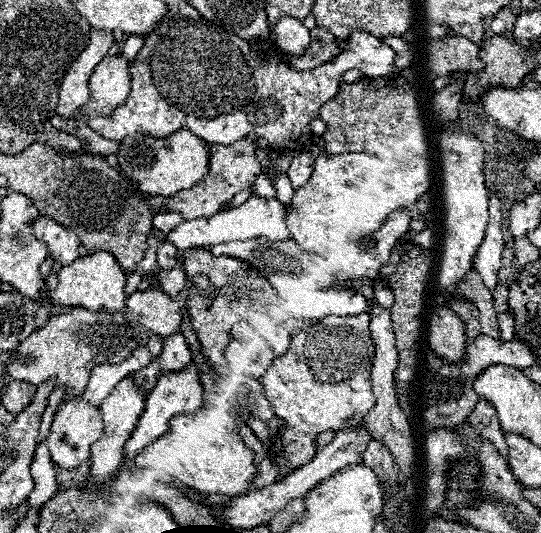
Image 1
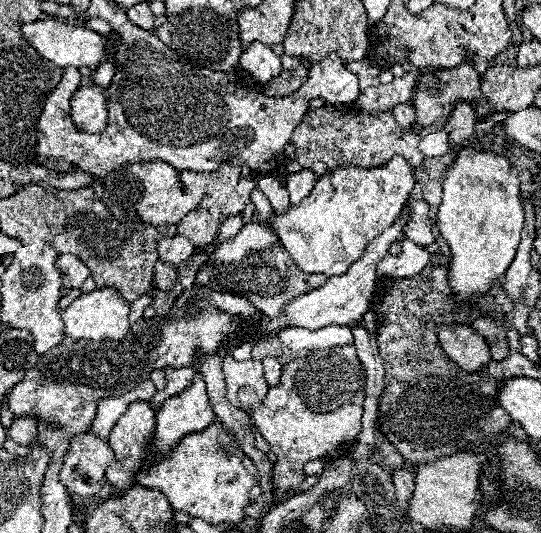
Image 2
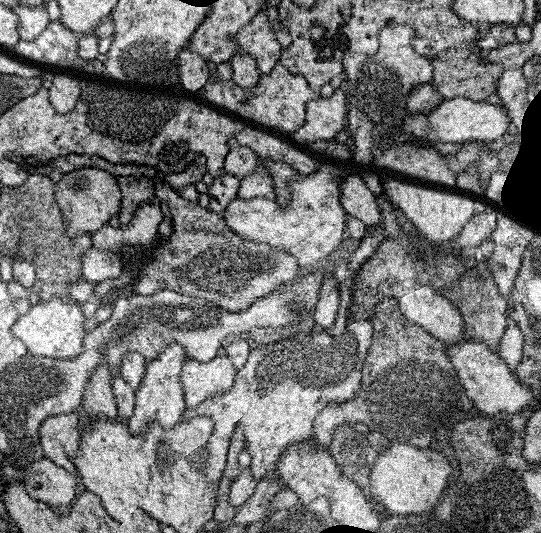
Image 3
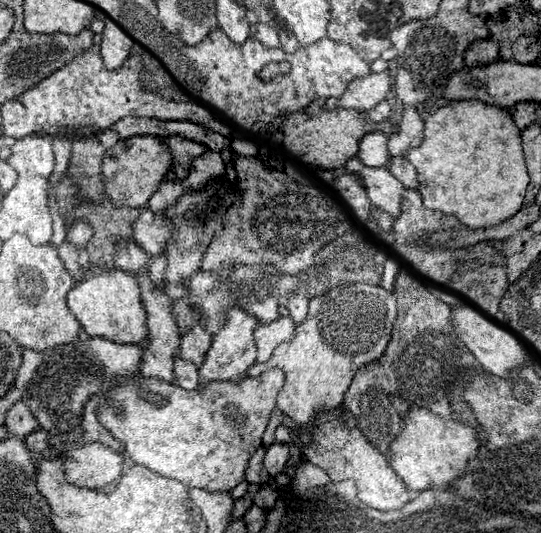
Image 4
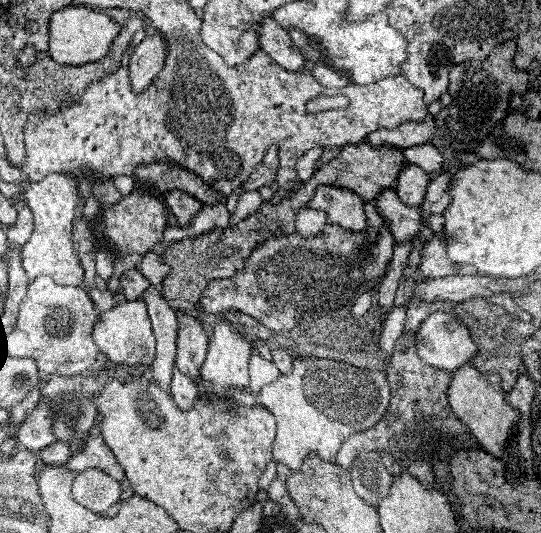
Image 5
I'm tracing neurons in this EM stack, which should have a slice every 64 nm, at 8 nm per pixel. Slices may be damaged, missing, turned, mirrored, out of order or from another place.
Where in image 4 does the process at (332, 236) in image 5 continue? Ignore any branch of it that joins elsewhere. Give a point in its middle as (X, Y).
(284, 222)

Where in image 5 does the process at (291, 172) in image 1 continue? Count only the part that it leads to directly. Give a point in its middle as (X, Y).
(345, 209)

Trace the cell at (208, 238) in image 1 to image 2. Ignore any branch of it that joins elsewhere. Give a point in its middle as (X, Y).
(253, 238)

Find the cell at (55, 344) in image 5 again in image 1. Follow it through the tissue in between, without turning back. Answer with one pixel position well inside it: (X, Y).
(17, 256)

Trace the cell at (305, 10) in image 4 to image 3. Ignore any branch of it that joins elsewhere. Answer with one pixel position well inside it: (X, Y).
(259, 38)

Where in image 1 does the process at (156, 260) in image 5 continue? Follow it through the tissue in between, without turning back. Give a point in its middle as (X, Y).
(167, 254)

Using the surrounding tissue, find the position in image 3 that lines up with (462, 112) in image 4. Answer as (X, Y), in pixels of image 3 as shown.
(405, 149)

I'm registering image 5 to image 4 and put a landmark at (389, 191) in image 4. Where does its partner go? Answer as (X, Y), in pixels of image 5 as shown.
(419, 235)

